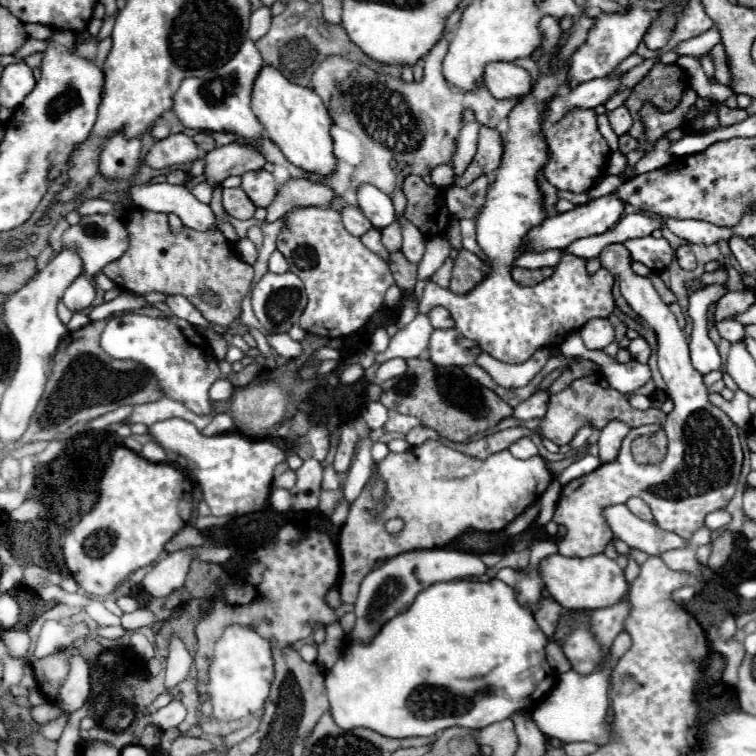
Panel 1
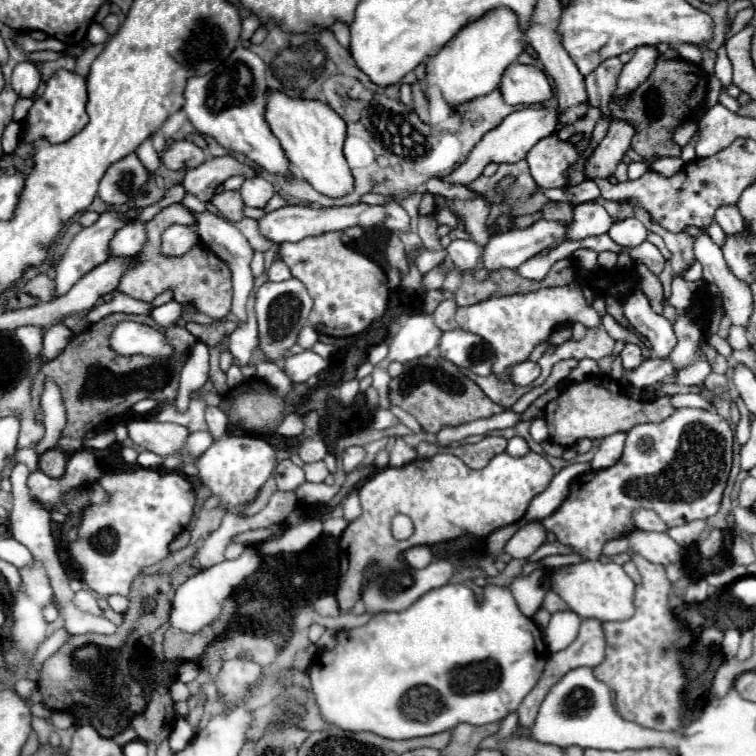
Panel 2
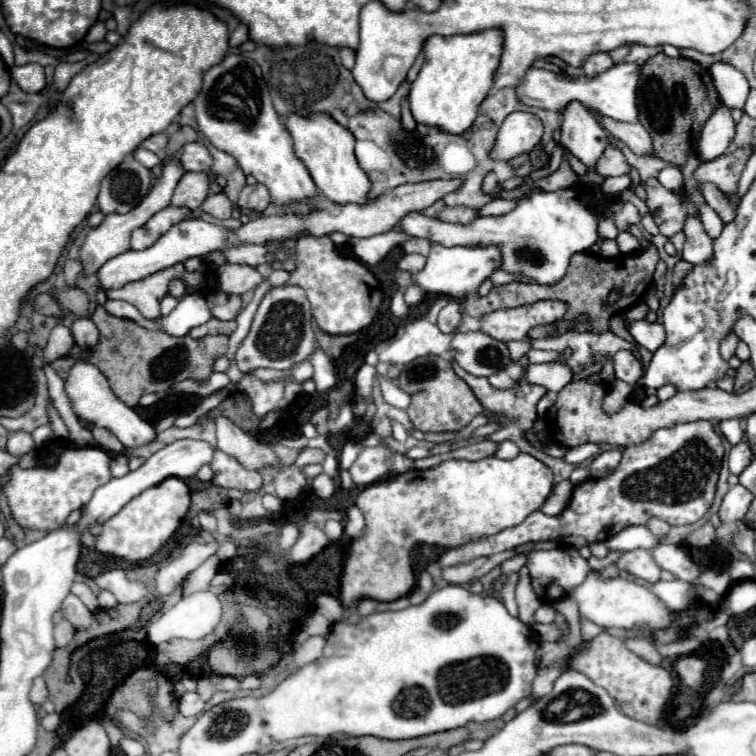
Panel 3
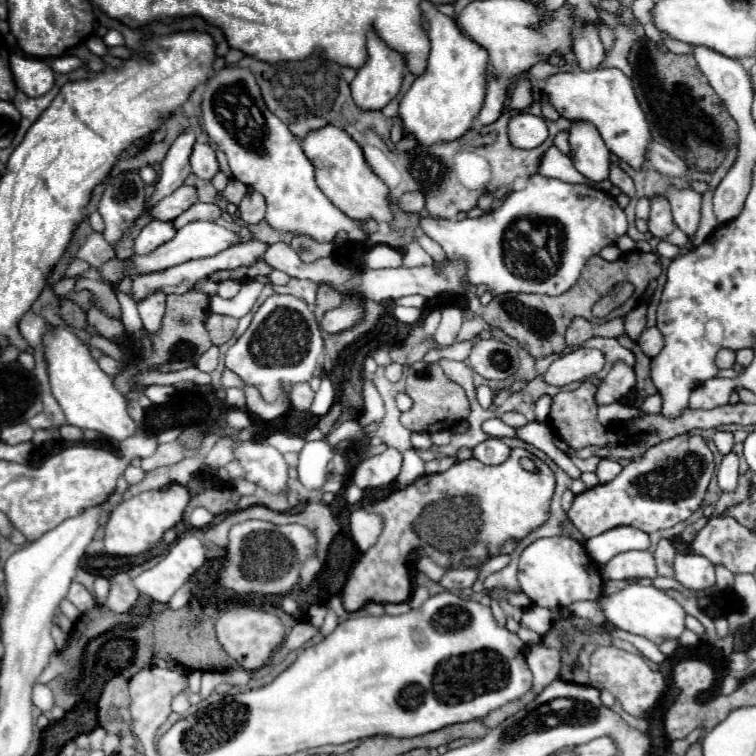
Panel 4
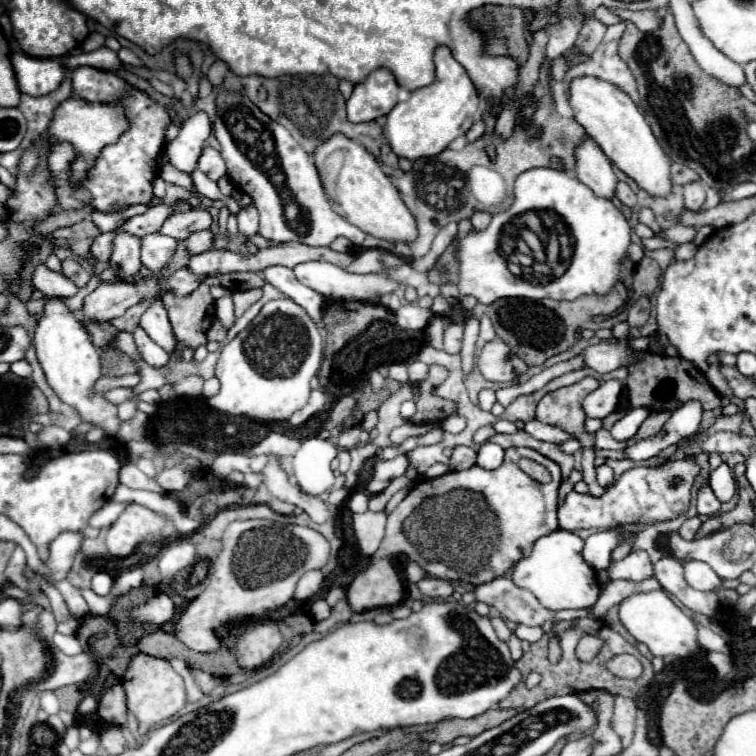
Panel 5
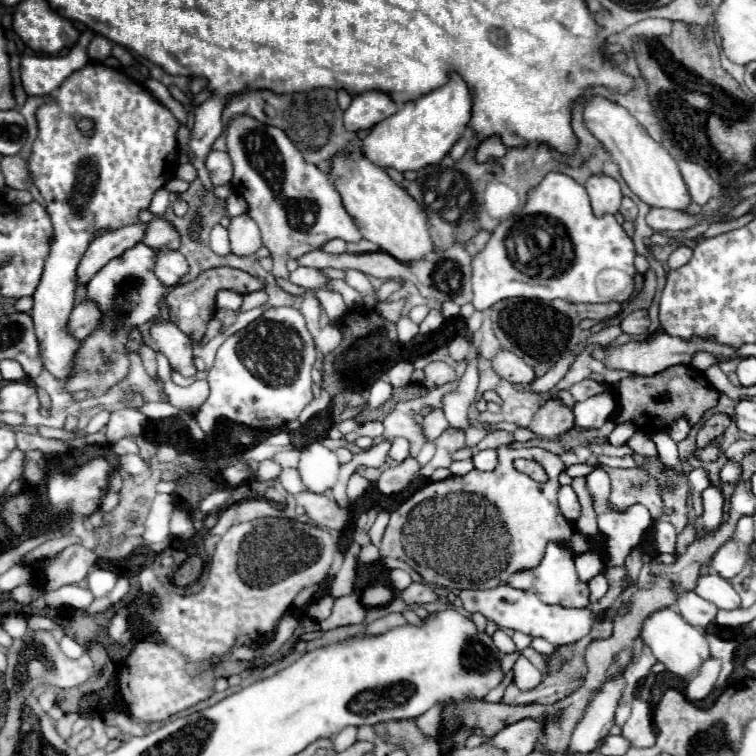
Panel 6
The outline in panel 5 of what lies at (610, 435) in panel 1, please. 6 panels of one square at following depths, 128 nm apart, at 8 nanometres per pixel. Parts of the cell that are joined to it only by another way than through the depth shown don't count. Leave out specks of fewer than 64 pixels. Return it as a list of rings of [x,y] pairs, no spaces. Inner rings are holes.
[[[602,464],[596,468],[596,476],[598,476],[598,484],[600,486],[610,486],[614,482],[614,470],[608,464]]]

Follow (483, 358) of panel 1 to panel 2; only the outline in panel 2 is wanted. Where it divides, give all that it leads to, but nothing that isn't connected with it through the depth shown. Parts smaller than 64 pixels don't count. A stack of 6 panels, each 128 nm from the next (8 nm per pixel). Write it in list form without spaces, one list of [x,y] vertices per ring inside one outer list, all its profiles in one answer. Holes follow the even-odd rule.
[[[520,362],[508,370],[508,380],[516,386],[528,386],[540,376],[540,366],[536,362]]]

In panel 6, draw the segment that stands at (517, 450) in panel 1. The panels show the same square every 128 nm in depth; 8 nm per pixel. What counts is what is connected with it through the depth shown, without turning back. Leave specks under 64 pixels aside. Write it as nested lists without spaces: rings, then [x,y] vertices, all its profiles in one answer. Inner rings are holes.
[[[480,450],[472,460],[478,470],[494,470],[498,464],[498,450]]]

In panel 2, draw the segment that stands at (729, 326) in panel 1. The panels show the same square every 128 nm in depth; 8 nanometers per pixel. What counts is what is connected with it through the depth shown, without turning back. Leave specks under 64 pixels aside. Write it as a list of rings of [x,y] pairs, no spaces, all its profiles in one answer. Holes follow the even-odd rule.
[[[730,326],[728,344],[730,344],[734,350],[744,350],[744,348],[748,348],[748,340],[746,340],[744,328],[740,328],[740,326]]]

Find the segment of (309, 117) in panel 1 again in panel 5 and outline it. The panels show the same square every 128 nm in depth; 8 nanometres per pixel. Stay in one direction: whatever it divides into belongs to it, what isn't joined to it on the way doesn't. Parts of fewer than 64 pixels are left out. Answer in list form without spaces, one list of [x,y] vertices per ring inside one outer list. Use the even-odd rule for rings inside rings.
[[[334,134],[316,146],[314,162],[328,202],[336,214],[358,226],[362,232],[382,240],[410,242],[416,238],[412,212],[408,212],[408,206],[400,200],[400,192],[382,170],[382,164],[364,146],[344,134]]]

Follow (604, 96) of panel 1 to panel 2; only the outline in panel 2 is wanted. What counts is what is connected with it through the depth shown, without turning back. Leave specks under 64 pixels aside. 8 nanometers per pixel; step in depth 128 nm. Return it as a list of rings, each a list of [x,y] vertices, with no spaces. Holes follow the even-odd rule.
[[[526,108],[526,110],[518,110],[518,112],[512,112],[512,116],[506,116],[502,120],[500,126],[496,126],[492,132],[484,134],[482,140],[472,148],[472,152],[468,154],[466,162],[460,164],[450,176],[446,176],[446,180],[450,182],[458,182],[458,184],[468,184],[472,180],[476,180],[484,166],[488,162],[496,162],[496,164],[502,164],[502,162],[518,162],[522,158],[526,158],[528,150],[542,138],[550,136],[552,132],[556,132],[556,126],[558,126],[558,116],[560,116],[560,110],[558,108]]]

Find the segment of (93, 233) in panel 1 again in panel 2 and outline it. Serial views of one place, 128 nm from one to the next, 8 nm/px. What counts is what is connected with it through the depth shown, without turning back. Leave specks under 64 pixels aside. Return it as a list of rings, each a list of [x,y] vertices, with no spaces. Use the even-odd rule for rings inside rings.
[[[132,220],[116,230],[114,238],[108,244],[110,258],[136,256],[144,244],[144,224],[140,220]]]

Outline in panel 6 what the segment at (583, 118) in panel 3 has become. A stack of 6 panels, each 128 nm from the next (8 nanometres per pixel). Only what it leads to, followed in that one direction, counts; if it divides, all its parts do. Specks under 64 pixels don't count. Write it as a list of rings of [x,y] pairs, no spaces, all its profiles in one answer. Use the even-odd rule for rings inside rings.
[[[592,174],[586,184],[584,184],[592,208],[596,214],[604,214],[604,212],[612,212],[616,214],[620,208],[620,200],[622,200],[622,192],[620,192],[620,184],[606,176],[606,174]]]

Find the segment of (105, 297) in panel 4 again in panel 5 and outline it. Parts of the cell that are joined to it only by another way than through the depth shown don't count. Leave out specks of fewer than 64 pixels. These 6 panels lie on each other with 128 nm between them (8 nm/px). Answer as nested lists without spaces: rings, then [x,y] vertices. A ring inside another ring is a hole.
[[[44,264],[34,270],[34,286],[42,294],[54,296],[54,298],[70,298],[78,292],[78,286],[72,280],[64,278],[62,274],[50,272]]]

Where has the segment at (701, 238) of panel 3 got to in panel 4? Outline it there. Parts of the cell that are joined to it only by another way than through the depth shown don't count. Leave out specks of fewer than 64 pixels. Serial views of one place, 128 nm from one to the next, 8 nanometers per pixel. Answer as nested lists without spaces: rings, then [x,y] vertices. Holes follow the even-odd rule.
[[[670,188],[668,190],[668,200],[672,206],[672,214],[674,214],[674,222],[676,226],[686,232],[690,238],[694,238],[698,224],[700,224],[700,202],[702,196],[698,192],[694,192],[692,188]]]

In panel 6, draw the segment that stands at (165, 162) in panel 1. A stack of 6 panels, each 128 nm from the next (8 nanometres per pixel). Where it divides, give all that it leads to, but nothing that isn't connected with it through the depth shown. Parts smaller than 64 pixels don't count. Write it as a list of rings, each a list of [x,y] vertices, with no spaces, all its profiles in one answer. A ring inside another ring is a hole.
[[[212,150],[206,158],[206,170],[210,172],[210,180],[214,186],[222,186],[232,180],[232,162],[228,160],[226,152]]]

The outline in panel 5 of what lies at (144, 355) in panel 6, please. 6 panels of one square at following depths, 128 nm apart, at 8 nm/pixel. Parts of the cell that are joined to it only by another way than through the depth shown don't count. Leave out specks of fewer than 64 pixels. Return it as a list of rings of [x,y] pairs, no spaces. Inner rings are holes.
[[[118,332],[116,338],[114,338],[114,342],[116,342],[116,346],[118,346],[126,356],[130,356],[130,358],[140,358],[140,356],[138,356],[138,350],[136,350],[136,346],[134,346],[134,338],[132,338],[130,332]]]

